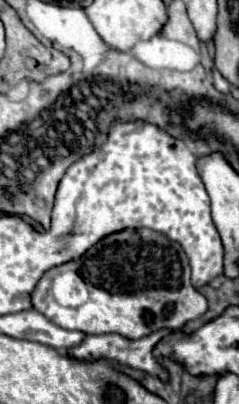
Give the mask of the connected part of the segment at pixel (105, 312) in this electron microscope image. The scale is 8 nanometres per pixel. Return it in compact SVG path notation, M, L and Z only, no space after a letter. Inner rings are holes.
M123 230L111 234L79 260L51 268L37 282L31 304L45 318L65 330L81 330L85 334L121 334L127 338L143 338L157 330L179 330L187 322L207 312L207 300L191 284L191 268L185 252L177 242L169 240L155 230ZM75 270L89 288L89 300L77 308L65 308L55 302L51 294L51 280L57 272Z

